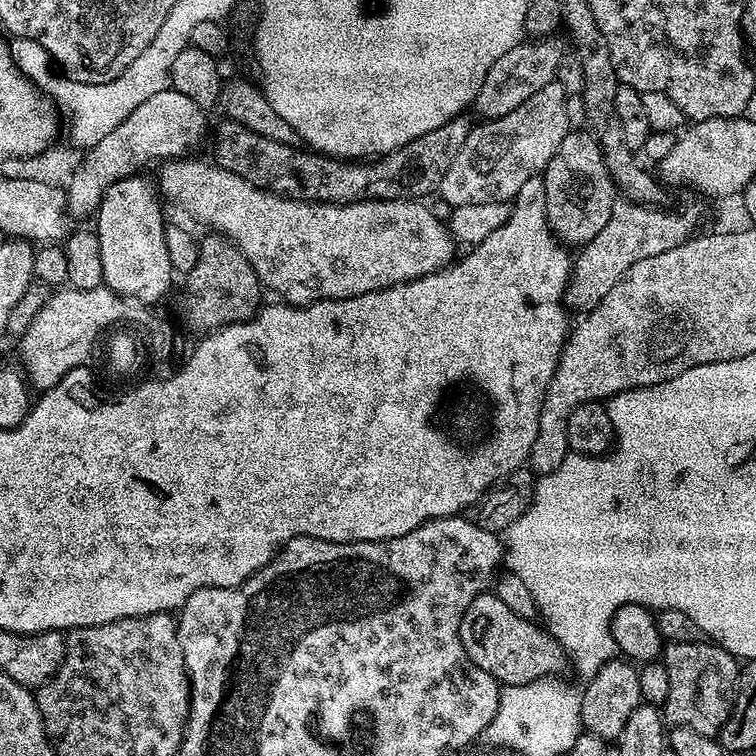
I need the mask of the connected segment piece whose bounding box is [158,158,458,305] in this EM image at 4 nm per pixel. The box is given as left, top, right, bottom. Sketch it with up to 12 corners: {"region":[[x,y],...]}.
{"region":[[215,163],[159,195],[289,304],[393,288],[458,245],[419,199],[294,200]]}

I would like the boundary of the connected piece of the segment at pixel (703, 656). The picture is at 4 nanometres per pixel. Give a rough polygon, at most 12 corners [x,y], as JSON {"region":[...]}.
{"region":[[668,644],[665,725],[715,737],[736,704],[737,657]]}

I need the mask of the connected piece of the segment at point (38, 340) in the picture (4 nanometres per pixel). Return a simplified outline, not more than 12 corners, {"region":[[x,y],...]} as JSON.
{"region":[[106,286],[53,291],[19,337],[27,383],[86,365],[100,324],[145,305]]}

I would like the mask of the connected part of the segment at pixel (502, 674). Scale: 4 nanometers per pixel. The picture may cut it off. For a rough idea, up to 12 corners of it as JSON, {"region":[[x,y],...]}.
{"region":[[491,591],[460,637],[501,686],[560,674],[564,647]]}

